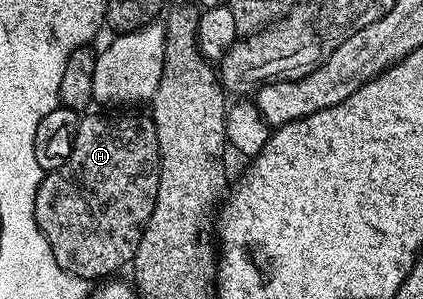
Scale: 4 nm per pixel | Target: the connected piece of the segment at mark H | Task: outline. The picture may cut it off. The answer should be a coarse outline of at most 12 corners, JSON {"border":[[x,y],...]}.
{"border":[[90,112],[35,219],[71,275],[132,262],[159,195],[152,116]]}

